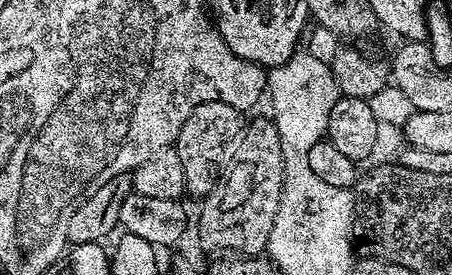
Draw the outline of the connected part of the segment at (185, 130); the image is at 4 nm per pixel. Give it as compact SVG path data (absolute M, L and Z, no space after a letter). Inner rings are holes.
M205 102L201 106L197 106L193 110L193 114L189 114L189 118L185 118L185 126L181 126L179 137L175 140L173 147L177 150L177 154L181 158L181 170L184 171L184 189L188 193L205 198L215 185L219 183L228 163L229 157L239 142L239 137L245 131L244 113L237 111L233 106L225 106L225 102Z

